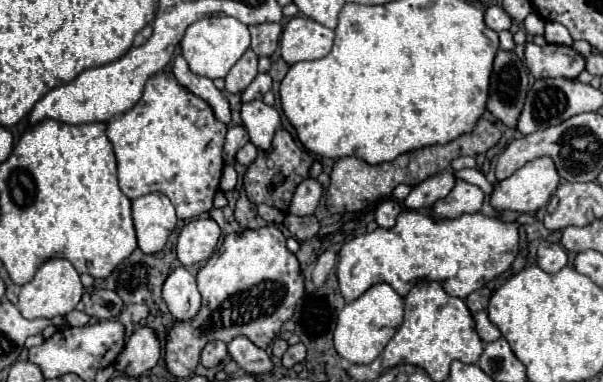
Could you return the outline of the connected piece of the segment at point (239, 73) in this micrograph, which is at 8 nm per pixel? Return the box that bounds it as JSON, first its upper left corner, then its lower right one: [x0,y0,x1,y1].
[225,50,257,94]

